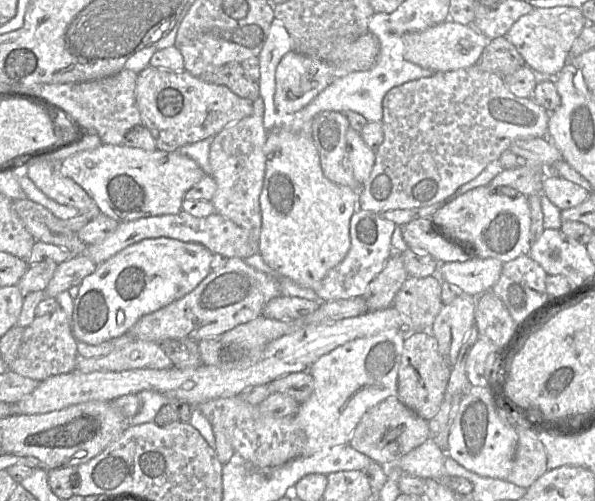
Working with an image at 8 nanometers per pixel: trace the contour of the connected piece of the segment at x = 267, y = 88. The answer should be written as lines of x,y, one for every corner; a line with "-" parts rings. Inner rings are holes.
275,17
271,23
267,40
258,56
259,67
260,67
260,77
258,79
259,97
262,98
264,101
263,124
264,128
267,131
279,128
279,117
281,117
281,115
293,115
293,114
281,114
277,112
274,103
274,94
276,90
276,79
275,79
276,69
282,57
292,49
293,49
292,40
285,26
283,25
281,20

